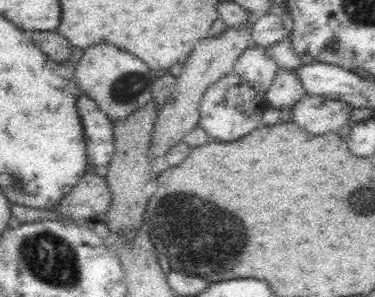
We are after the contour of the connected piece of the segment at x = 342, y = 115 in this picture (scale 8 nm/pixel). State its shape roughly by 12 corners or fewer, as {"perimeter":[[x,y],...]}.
{"perimeter":[[305,93],[292,122],[312,135],[351,125],[353,106]]}

